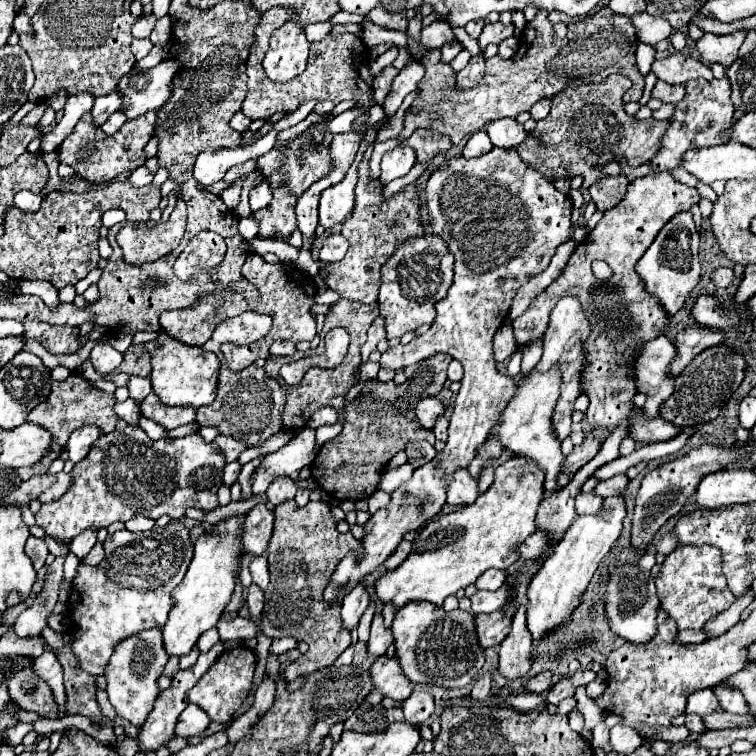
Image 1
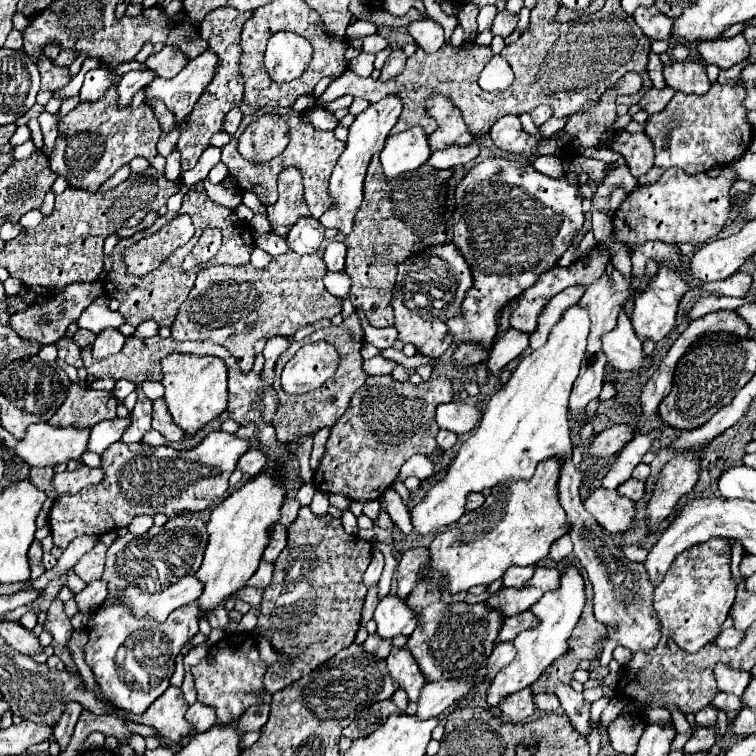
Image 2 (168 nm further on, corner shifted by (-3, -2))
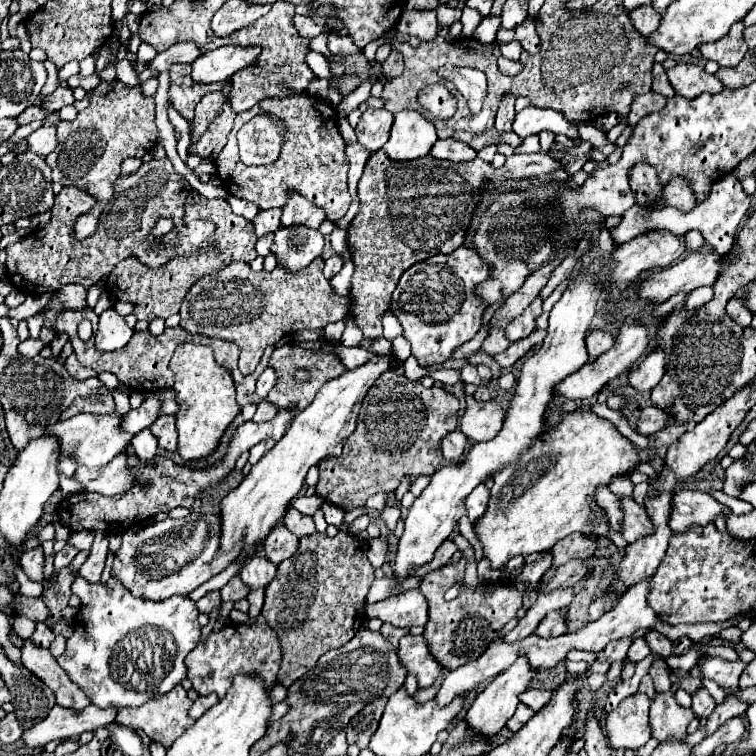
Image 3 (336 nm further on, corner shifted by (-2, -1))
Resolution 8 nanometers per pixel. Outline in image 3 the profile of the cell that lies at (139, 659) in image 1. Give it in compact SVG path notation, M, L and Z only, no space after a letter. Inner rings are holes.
M78 577L74 583L72 583L72 593L76 593L78 597L80 597L80 601L82 601L82 607L77 614L77 619L81 623L77 623L78 626L75 626L74 633L68 637L68 643L66 643L66 651L58 657L58 663L64 667L64 671L68 673L68 677L90 697L90 701L94 703L94 705L98 705L98 707L116 707L116 709L120 709L120 707L140 707L142 703L146 703L152 695L158 695L158 693L168 693L172 687L176 687L184 677L186 677L186 665L184 665L184 659L186 659L186 655L198 645L198 641L200 641L200 631L202 631L202 627L198 625L198 609L196 609L196 603L190 599L190 597L180 597L180 595L174 595L174 597L170 597L170 599L164 599L164 601L150 601L150 599L142 599L142 597L134 597L122 583L118 583L118 579L108 579L106 583L88 583L86 579L82 579L82 577ZM128 635L134 635L134 647L118 647L118 645L122 645L122 643L128 643L128 639L126 641L122 641L124 637L128 637Z

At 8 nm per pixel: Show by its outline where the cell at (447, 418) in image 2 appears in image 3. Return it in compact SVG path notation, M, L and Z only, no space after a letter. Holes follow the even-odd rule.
M466 395L466 413L460 419L462 433L472 441L490 441L504 423L504 409L494 401L476 401L472 395Z

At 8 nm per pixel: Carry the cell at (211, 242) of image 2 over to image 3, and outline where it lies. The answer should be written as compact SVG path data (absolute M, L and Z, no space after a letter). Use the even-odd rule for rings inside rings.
M166 157L152 159L150 163L144 163L136 173L120 175L116 179L114 197L100 215L98 231L84 241L76 241L70 235L74 221L80 213L94 207L96 199L78 187L64 187L60 195L56 195L52 219L44 225L44 229L30 231L28 237L6 247L8 279L16 289L38 297L46 291L58 291L68 283L92 287L122 259L128 257L136 257L142 265L158 269L178 255L191 255L199 251L201 244L214 240L216 227L205 220L192 221L189 225L184 223L184 199L188 193L190 185L186 177L178 175ZM162 215L173 221L173 228L178 234L174 245L156 245L156 237L150 235Z

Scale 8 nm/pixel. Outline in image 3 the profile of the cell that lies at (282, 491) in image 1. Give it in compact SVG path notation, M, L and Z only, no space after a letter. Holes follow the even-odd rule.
M290 507L290 509L286 511L286 515L284 515L284 525L286 525L286 529L290 529L296 537L306 537L306 535L310 535L310 533L316 531L312 517L302 515L302 513L298 513L298 511L292 509L292 507Z

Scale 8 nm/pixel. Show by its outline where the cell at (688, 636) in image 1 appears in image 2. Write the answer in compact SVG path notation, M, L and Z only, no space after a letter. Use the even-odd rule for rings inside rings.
M725 628L725 630L713 640L713 644L719 646L719 648L733 648L733 646L739 644L741 638L743 638L743 632L739 632L739 630L735 630L735 628Z

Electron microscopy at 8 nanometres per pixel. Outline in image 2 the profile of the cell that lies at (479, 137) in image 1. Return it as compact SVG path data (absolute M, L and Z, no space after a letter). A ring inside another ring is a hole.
M469 144L469 146L463 146L463 148L445 148L445 150L439 150L435 154L431 154L431 158L427 160L427 164L431 168L451 168L451 166L457 166L457 164L467 164L471 160L475 160L477 156L481 154L481 144Z

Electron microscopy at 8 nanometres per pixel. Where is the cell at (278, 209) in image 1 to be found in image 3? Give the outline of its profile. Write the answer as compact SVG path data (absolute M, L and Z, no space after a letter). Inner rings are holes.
M298 193L290 195L288 203L282 207L282 227L306 225L310 229L318 229L324 221L326 213Z

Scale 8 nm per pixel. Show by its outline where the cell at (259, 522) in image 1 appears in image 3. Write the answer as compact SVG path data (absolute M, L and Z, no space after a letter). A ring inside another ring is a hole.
M278 525L264 541L264 553L274 563L280 565L284 559L298 551L298 537L292 535L286 527Z

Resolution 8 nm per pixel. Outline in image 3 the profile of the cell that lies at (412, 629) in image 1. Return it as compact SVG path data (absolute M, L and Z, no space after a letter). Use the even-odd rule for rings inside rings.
M462 557L458 563L448 563L436 571L430 571L424 575L420 585L420 591L430 605L430 619L426 623L424 637L432 655L448 669L456 669L462 663L478 659L478 655L482 655L482 651L486 651L486 647L498 637L498 631L516 617L516 611L522 605L522 593L514 591L512 583L500 583L490 595L484 595L482 589L468 589L464 585L464 571L466 557ZM456 583L460 583L460 595L452 601L444 601L446 589Z

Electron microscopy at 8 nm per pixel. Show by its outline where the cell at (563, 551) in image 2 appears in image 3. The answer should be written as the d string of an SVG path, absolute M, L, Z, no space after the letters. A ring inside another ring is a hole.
M574 533L574 535L568 535L566 539L562 539L558 545L552 547L552 553L554 553L554 563L552 567L560 567L564 565L570 557L580 557L580 559L590 559L594 557L594 551L598 549L598 541L594 539L588 539L586 535L582 533Z

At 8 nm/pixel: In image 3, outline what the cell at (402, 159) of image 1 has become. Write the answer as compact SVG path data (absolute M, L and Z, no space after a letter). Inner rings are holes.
M398 111L390 131L390 139L384 143L384 151L394 161L412 161L428 155L436 143L434 123L418 111Z

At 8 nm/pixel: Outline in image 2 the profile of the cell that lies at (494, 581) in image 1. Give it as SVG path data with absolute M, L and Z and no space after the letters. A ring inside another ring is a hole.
M511 566L507 568L507 572L503 574L503 586L515 586L521 588L523 584L529 582L529 578L533 576L535 566Z

